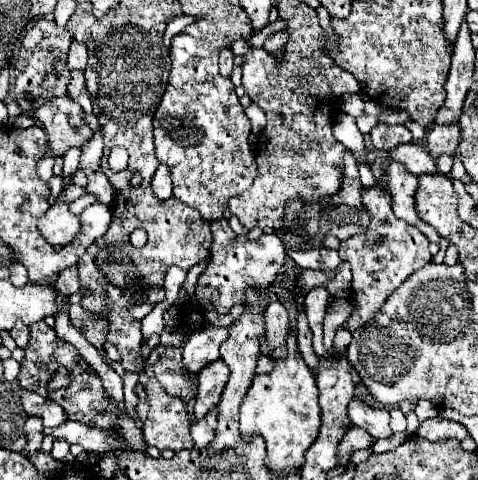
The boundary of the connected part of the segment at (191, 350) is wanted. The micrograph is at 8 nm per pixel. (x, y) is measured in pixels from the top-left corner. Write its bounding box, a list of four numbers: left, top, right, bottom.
[182,327,228,373]

